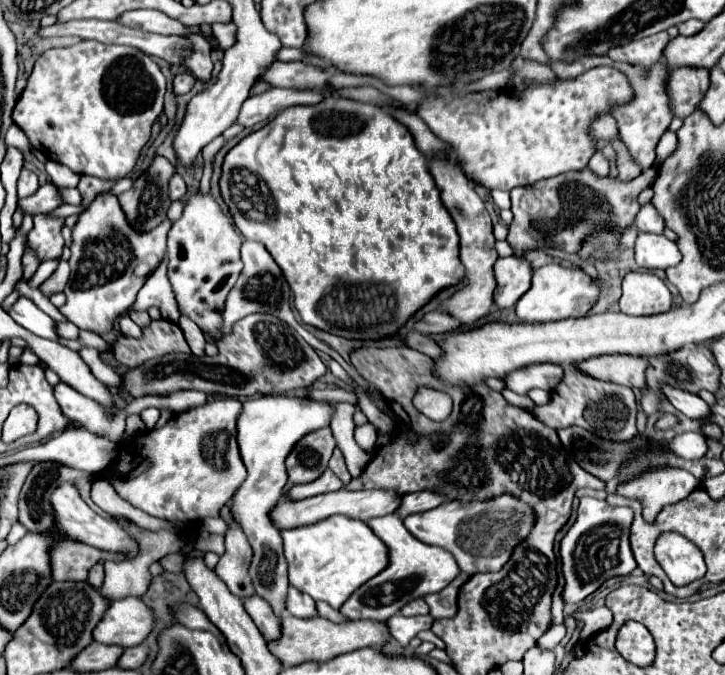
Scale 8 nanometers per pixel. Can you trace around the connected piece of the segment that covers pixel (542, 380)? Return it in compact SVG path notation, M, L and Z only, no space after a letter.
M539 363L533 367L523 367L521 371L513 371L505 377L507 389L519 395L527 395L527 391L539 387L545 391L553 391L563 379L563 369L553 363Z

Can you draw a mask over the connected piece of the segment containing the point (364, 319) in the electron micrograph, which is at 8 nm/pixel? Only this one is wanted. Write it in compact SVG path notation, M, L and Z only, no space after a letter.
M325 97L317 105L293 105L283 109L273 121L269 121L259 131L245 135L227 155L221 167L221 197L229 207L229 213L235 221L239 233L249 241L259 241L267 247L271 257L281 267L291 291L295 307L303 319L303 323L313 325L321 331L345 337L345 339L381 339L385 335L395 333L405 325L405 321L421 309L439 289L457 285L463 279L465 267L459 261L459 235L449 211L443 207L439 199L439 189L429 175L427 157L421 155L417 145L413 143L413 135L409 129L397 121L387 109L361 103L343 97Z

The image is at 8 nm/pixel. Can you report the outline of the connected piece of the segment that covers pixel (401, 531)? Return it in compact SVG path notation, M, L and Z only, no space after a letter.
M383 515L383 517L373 517L365 523L385 543L389 551L389 565L373 579L369 579L365 585L361 585L347 599L347 603L341 607L341 613L347 615L347 619L371 619L385 623L385 619L401 611L405 603L419 599L427 593L437 593L457 577L459 567L453 555L441 547L433 547L417 541L413 535L409 535L409 531L405 531L403 519L397 519L395 515Z

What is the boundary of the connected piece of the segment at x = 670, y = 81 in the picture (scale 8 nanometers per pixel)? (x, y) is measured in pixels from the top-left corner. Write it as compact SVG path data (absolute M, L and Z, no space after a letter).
M677 67L667 75L665 93L675 117L687 117L703 99L709 87L709 69Z

